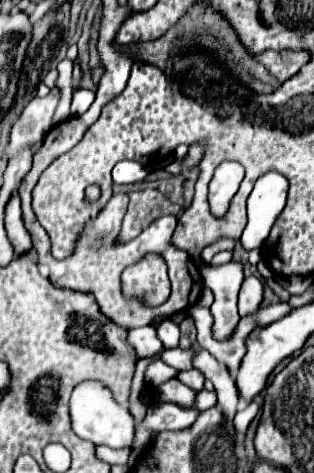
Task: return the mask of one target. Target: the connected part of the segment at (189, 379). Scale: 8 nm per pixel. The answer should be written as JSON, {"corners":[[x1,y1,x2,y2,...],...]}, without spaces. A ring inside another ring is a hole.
{"corners":[[193,369,177,373,177,379,179,379,181,383,185,383,187,387,191,387,193,391,201,391,201,389,203,389,203,381,205,381,203,375,201,375,199,371,193,371]]}

